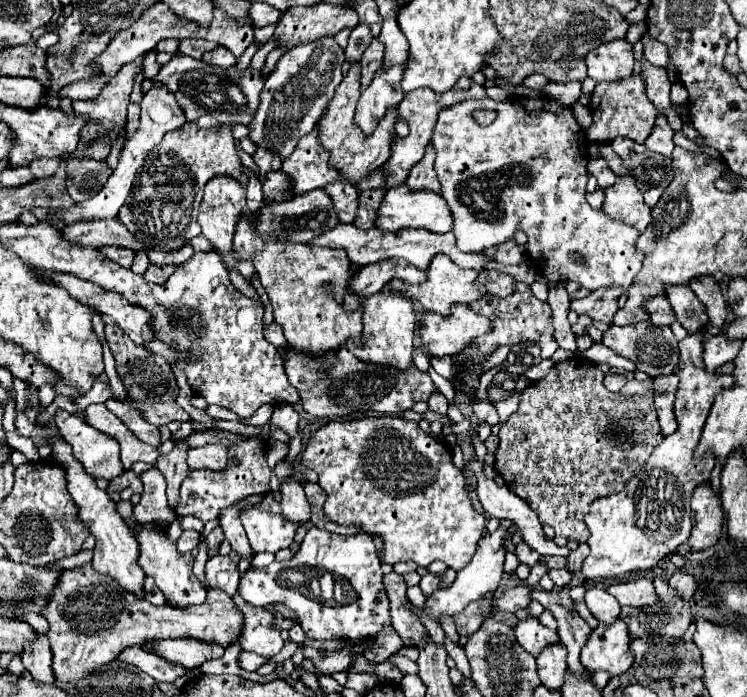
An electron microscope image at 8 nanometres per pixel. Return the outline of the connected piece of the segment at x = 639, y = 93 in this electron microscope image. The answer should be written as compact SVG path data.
M633 75L631 79L623 79L619 83L597 83L595 91L591 93L589 107L593 111L593 125L587 129L587 135L591 141L601 143L609 143L617 135L629 137L635 143L645 143L657 115L657 109L645 95L645 83L639 75Z

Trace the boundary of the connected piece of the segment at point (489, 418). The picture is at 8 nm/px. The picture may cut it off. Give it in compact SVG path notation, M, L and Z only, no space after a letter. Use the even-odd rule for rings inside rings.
M473 399L473 413L479 423L487 423L489 427L499 423L499 415L497 415L495 407L491 407L491 403L479 403L477 399Z

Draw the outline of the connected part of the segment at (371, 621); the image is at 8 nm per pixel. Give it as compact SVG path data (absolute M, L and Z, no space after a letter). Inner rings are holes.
M311 527L303 539L303 545L293 555L291 561L273 561L269 567L247 571L239 583L241 597L251 605L263 605L263 603L283 603L287 609L291 609L307 639L368 639L381 633L385 625L391 623L389 615L389 597L383 585L383 571L375 553L375 543L367 533L357 535L335 535L329 531L319 531L317 527Z

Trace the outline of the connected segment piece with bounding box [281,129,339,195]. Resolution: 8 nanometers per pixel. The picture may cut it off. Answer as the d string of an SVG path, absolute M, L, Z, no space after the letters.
M317 129L299 141L299 147L295 147L295 151L281 165L281 173L291 179L295 195L339 179L339 173L327 167L327 157L327 151L323 151L317 141Z

